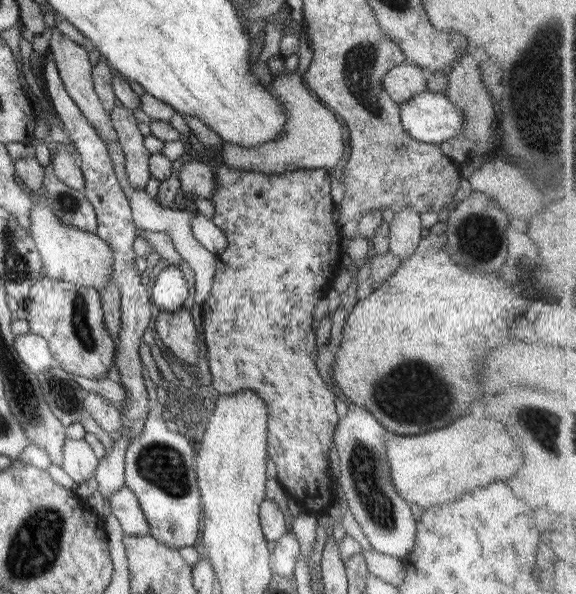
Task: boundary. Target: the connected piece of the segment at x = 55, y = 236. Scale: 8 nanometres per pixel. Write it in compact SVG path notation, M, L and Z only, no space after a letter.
M41 191L27 192L32 200L29 211L29 233L40 259L47 278L58 282L78 284L85 288L94 288L99 291L102 286L112 283L113 253L111 249L100 240L96 234L90 234L65 226L51 214L48 206L42 200Z

